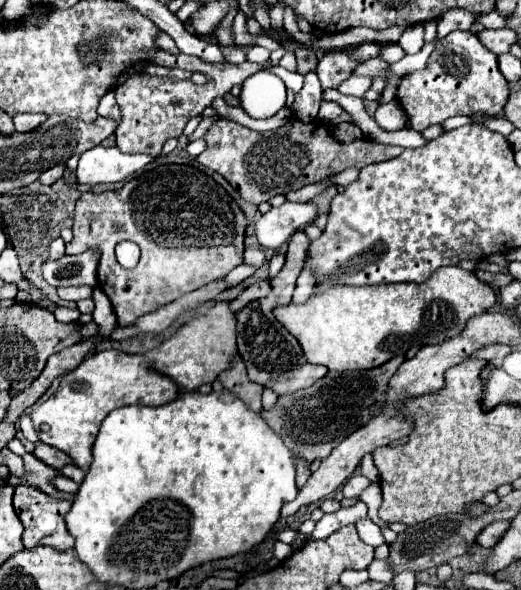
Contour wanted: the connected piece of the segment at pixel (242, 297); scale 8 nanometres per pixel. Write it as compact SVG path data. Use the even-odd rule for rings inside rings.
M260 281L260 283L254 283L250 287L246 287L234 301L230 301L230 311L232 313L238 313L242 307L246 307L250 301L254 299L260 299L260 297L266 297L270 293L270 283L268 281Z

